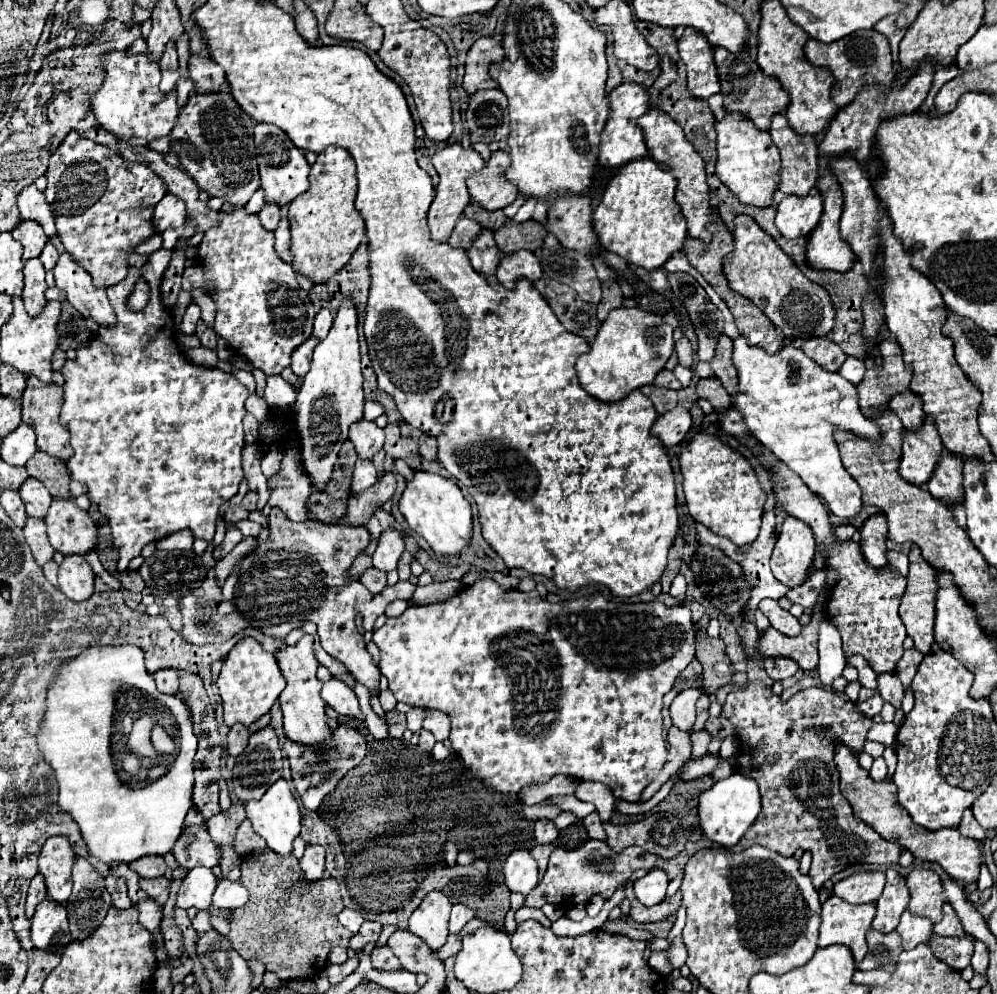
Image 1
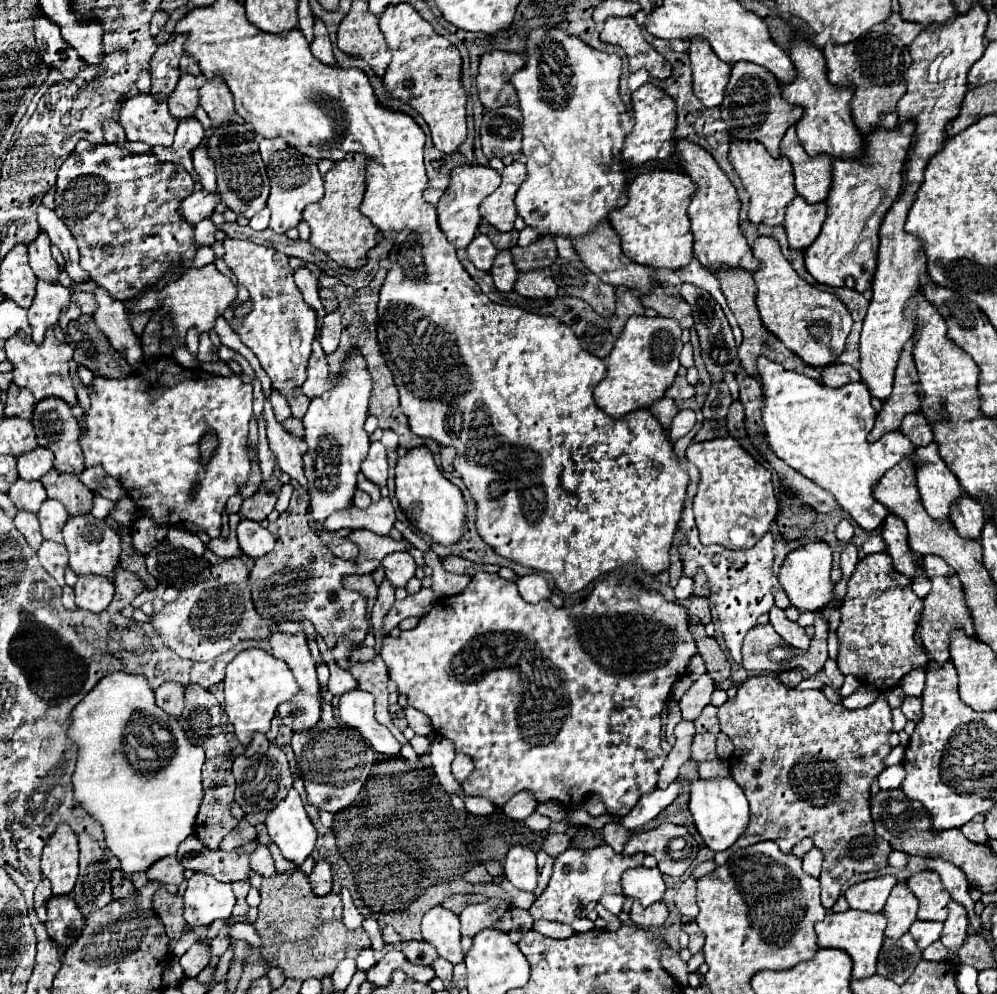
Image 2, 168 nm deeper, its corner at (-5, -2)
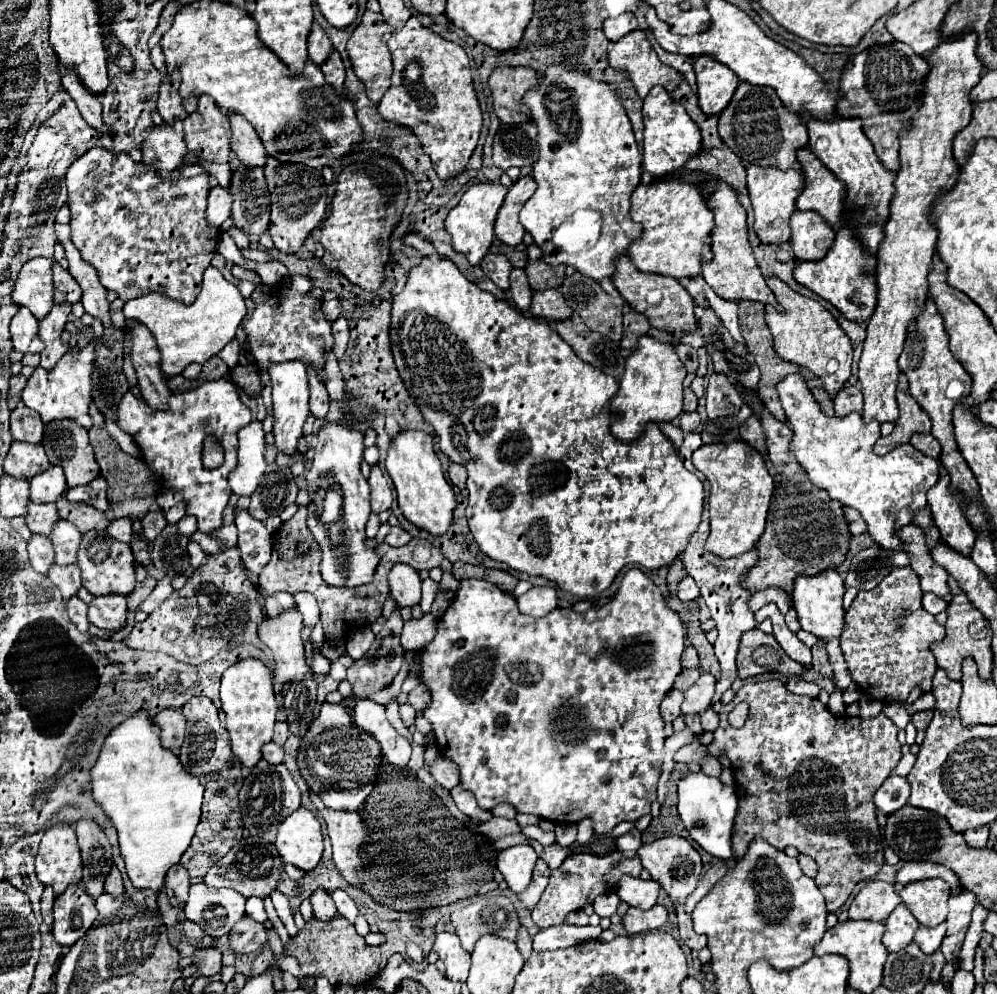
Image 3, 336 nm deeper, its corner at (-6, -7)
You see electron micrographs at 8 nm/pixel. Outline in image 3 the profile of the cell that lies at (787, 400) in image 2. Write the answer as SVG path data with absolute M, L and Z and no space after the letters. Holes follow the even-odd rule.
M791 374L779 382L777 392L793 430L791 450L807 470L811 482L827 490L829 496L843 506L855 508L879 546L903 550L897 532L911 524L913 516L925 508L925 494L939 480L939 460L921 454L911 444L897 446L891 454L877 456L873 452L877 422L865 424L861 414L849 414L847 418L825 416L799 374Z

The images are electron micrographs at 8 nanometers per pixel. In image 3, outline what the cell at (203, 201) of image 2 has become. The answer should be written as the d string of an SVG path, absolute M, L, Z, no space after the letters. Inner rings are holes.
M217 186L209 192L209 204L207 204L207 222L213 226L221 226L231 216L231 204L233 196L229 190Z

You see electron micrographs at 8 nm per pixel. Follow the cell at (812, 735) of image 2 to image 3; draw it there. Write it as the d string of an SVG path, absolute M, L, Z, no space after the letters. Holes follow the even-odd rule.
M777 678L749 682L735 698L721 708L719 728L713 732L713 742L707 752L715 758L727 756L733 764L733 774L739 794L739 810L735 818L733 850L737 860L745 854L747 846L755 836L765 838L775 848L783 850L795 846L801 854L811 856L817 862L815 884L825 896L827 910L837 912L847 898L853 894L855 884L869 880L883 866L883 846L879 824L875 816L873 794L891 774L901 760L901 744L897 742L897 726L885 716L875 718L851 718L847 714L831 714L817 698L791 694L785 684ZM735 704L749 704L749 718L743 728L731 728L727 714Z

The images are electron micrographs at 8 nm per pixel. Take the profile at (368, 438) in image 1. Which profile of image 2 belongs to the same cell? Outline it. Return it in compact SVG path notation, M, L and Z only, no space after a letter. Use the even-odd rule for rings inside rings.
M380 441L370 443L370 453L362 461L362 473L376 485L384 485L388 479L388 463L386 463L386 449Z

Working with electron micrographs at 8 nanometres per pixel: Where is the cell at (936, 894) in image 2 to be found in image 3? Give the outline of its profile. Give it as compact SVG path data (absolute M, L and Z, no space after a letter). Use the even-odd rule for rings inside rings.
M943 880L907 884L899 896L923 926L937 926L947 918L947 900L951 896L951 888Z

